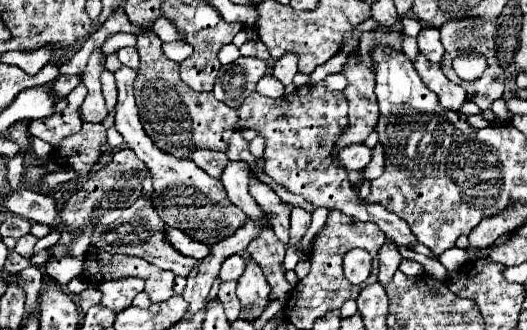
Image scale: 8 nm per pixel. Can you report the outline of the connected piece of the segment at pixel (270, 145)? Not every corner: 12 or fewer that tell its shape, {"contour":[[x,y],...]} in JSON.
{"contour":[[323,83],[237,109],[265,137],[265,173],[313,207],[373,221],[397,245],[407,221],[351,187],[333,137],[347,117]]}

